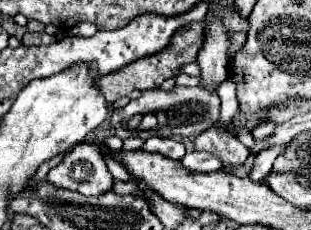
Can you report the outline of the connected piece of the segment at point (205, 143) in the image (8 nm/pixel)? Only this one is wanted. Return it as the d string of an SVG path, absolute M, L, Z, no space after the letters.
M206 130L200 136L196 136L194 150L214 154L224 168L242 166L250 156L248 148L238 138L232 138L226 132L214 132L214 130Z

